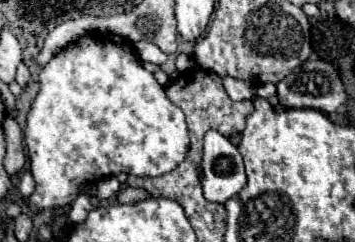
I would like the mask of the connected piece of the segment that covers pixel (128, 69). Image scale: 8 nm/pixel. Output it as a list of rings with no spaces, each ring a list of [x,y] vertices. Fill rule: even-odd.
[[[91,31],[59,51],[39,73],[39,93],[31,105],[25,127],[25,145],[35,177],[35,191],[27,197],[31,213],[69,205],[85,181],[129,173],[159,177],[173,171],[189,151],[189,135],[183,111],[171,103],[165,89],[145,71],[131,43],[113,33]]]

